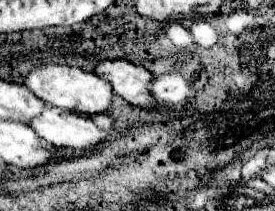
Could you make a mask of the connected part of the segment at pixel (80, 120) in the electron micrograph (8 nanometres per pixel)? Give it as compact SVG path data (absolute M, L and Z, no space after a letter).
M50 105L30 125L50 145L70 149L92 149L112 133L112 119L108 115L80 115Z

